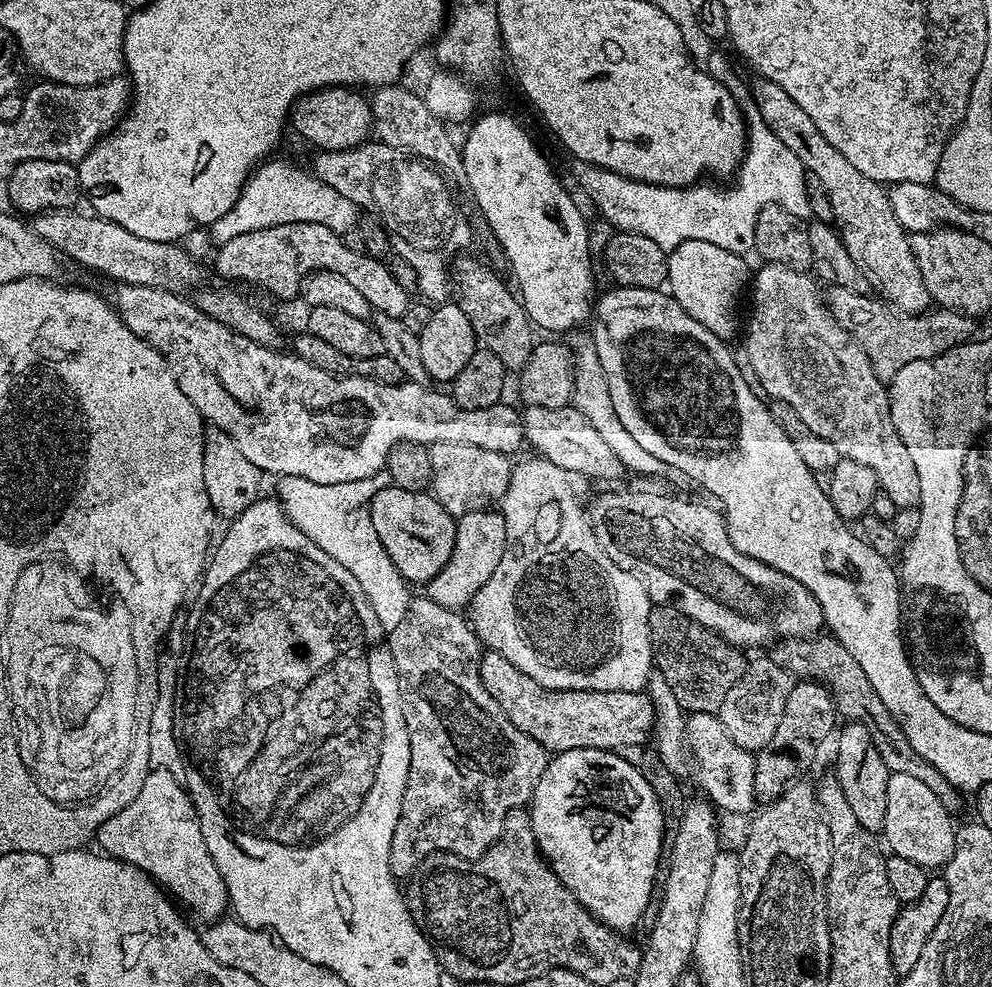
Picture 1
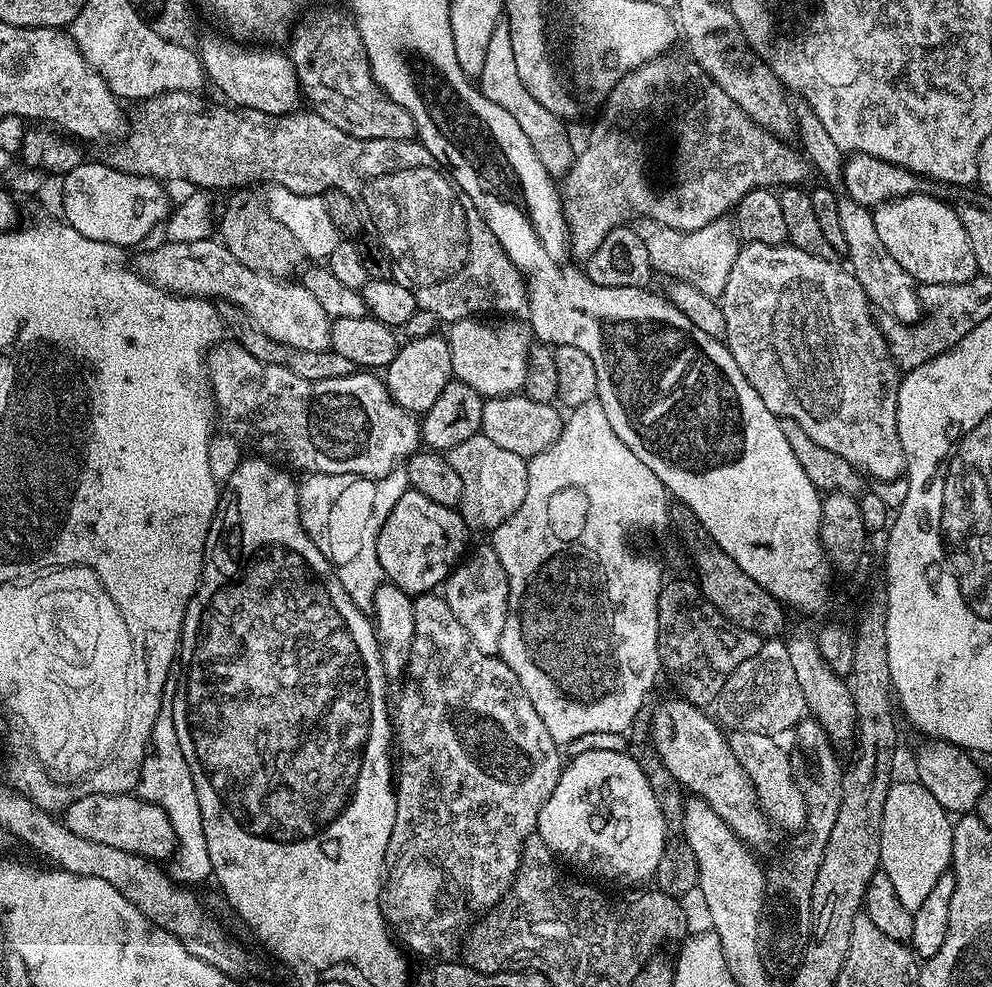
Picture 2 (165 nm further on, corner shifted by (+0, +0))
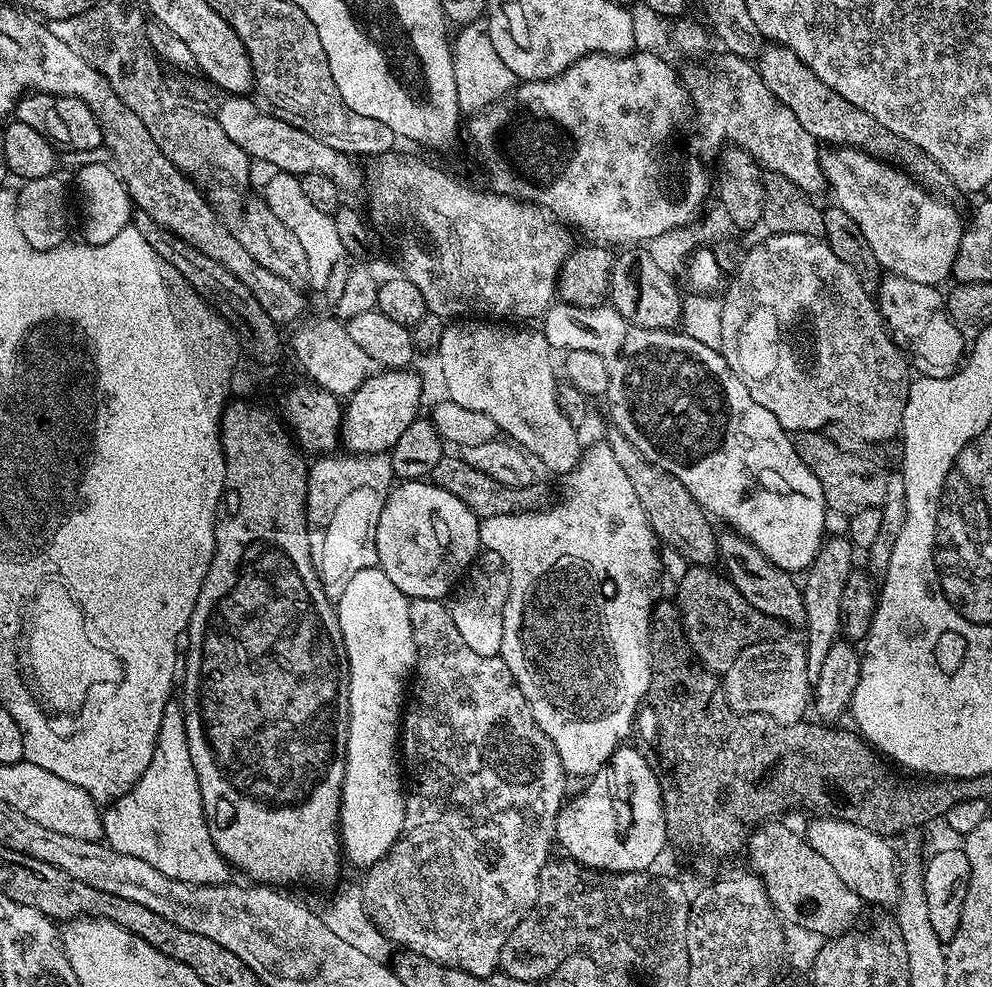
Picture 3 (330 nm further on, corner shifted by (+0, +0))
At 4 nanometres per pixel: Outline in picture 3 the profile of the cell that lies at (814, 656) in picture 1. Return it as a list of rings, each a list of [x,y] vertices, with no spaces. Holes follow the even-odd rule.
[[[615,430],[609,432],[606,444],[612,450],[611,461],[622,466],[626,478],[630,478],[631,484],[634,485],[634,494],[638,494],[638,502],[642,502],[642,510],[646,510],[646,518],[654,530],[657,541],[669,549],[676,549],[689,564],[716,564],[720,555],[718,532],[712,529],[713,521],[710,519],[709,513],[705,512],[700,503],[696,501],[694,494],[690,494],[690,490],[686,490],[686,486],[682,486],[682,482],[678,482],[678,478],[674,478],[674,474],[666,474],[666,470],[654,466],[654,462],[650,462],[638,450],[638,446],[634,446],[634,442],[630,442]]]

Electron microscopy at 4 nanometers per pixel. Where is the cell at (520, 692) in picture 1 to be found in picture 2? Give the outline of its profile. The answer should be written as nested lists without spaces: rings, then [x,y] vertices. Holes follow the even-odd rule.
[[[675,699],[658,705],[652,712],[650,735],[662,766],[674,774],[681,788],[692,790],[695,797],[705,800],[742,843],[753,850],[771,845],[766,814],[756,803],[756,791],[746,770],[734,758],[725,729],[709,713],[708,717],[701,705]]]

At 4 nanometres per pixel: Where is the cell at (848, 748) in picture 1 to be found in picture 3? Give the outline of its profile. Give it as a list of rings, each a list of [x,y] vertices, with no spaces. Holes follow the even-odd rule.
[[[734,530],[722,532],[717,540],[724,570],[733,575],[734,584],[746,594],[746,598],[762,608],[764,612],[794,620],[803,625],[806,616],[803,589],[797,579],[789,572],[782,571],[780,567],[774,566],[772,562],[753,543]]]

